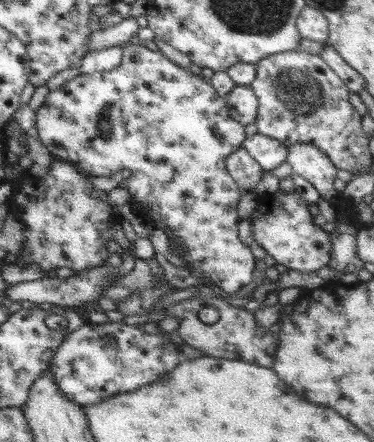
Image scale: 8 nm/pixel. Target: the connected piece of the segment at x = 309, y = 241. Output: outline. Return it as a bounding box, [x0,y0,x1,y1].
[248,192,330,272]

